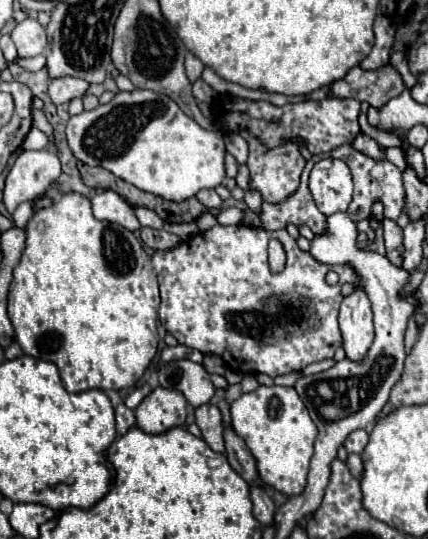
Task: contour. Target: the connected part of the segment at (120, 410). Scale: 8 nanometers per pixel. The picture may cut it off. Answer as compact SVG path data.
M123 403L115 409L115 419L117 419L117 433L125 435L133 425L135 425L135 415L131 409L127 409Z

